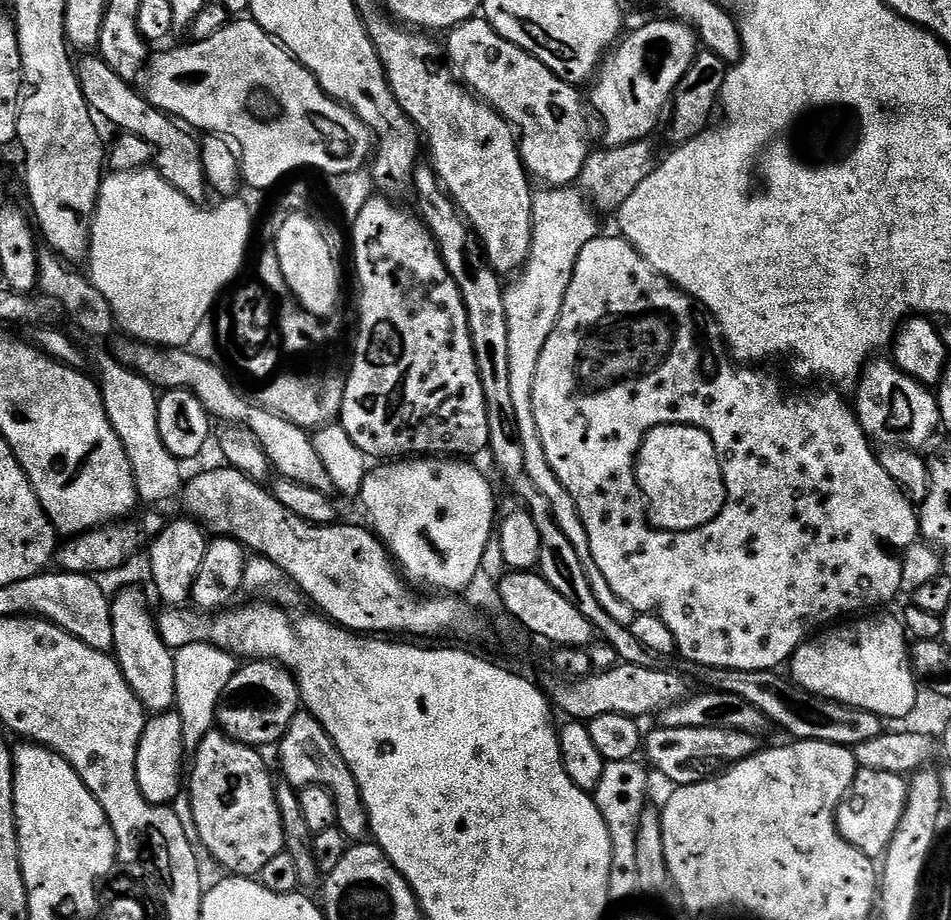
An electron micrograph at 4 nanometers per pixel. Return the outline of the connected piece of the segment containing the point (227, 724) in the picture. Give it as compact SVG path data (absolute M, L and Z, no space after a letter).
M268 658L253 659L250 664L237 667L226 690L216 706L216 724L219 731L253 748L263 749L263 744L279 745L290 722L301 711L300 687L287 668Z

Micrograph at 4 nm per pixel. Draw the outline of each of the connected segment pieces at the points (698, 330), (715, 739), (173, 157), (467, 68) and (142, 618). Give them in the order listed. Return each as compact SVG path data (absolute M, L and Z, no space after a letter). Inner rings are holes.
M616 234L597 235L595 240L586 242L578 254L560 317L538 358L532 413L542 450L546 450L546 458L554 474L558 474L562 486L566 486L584 523L590 560L601 571L602 578L609 583L610 590L617 598L628 603L636 614L662 618L662 622L670 626L670 634L674 634L677 653L681 657L684 655L688 664L700 664L703 668L729 668L739 672L771 672L779 669L779 664L787 665L813 630L863 613L860 612L863 608L879 609L876 608L879 604L888 604L896 595L901 595L904 551L917 543L921 535L918 508L880 465L880 457L857 422L849 401L847 404L836 392L820 392L817 396L808 397L787 396L774 377L755 372L752 368L739 368L740 364L727 355L720 356L721 341L704 340L704 328L696 324L696 312L698 308L692 297L652 271L627 240ZM660 424L693 424L695 428L701 428L710 434L716 453L720 456L720 469L724 475L724 505L720 513L701 528L691 528L688 532L663 532L661 528L652 527L646 519L646 505L636 484L636 453L640 451L646 433Z
M656 726L652 733L642 740L643 755L648 755L647 763L657 768L672 786L696 784L707 780L761 751L761 737L751 732L726 730L725 728L665 728Z
M96 54L88 56L77 63L79 82L88 107L120 128L119 131L131 136L138 136L151 145L155 154L154 166L164 180L170 182L180 193L195 205L201 205L208 187L204 178L204 167L199 162L198 144L190 136L184 134L180 127L167 113L149 103L129 81L122 79L103 59Z
M473 18L465 21L463 24L457 25L455 28L451 29L447 33L448 36L448 48L446 44L446 60L449 65L458 73L459 79L463 81L465 85L479 99L489 103L509 124L512 125L513 129L518 133L518 147L520 150L520 158L524 162L525 169L529 177L535 178L536 176L540 180L545 180L545 185L548 186L572 186L577 183L580 179L580 171L583 168L583 163L586 162L589 153L590 146L588 146L588 140L584 135L588 132L588 124L584 121L584 108L586 112L586 104L580 101L580 96L573 85L566 83L562 78L558 78L552 73L542 62L538 62L538 58L531 56L526 50L522 50L518 46L511 44L506 38L502 38L497 34L490 25L488 25L487 20L483 18Z
M128 588L114 596L111 605L114 626L112 647L116 663L145 709L162 712L158 714L167 713L176 703L173 649L160 637L160 628L152 621L152 612L142 593Z

